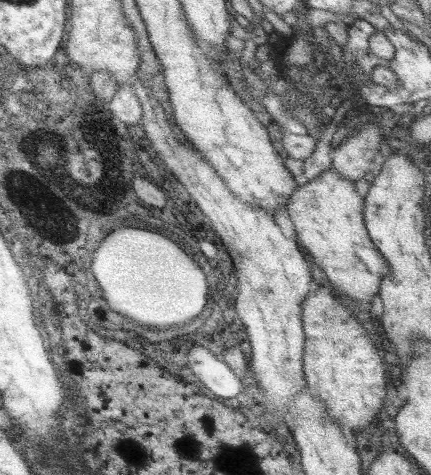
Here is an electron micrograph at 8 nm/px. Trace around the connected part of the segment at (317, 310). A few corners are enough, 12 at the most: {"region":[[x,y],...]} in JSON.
{"region":[[329,288],[301,303],[306,388],[353,434],[385,364]]}

